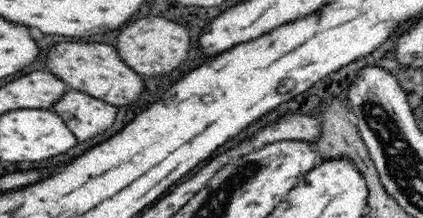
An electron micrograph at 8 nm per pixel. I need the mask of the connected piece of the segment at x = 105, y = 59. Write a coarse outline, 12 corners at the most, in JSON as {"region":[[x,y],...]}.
{"region":[[63,42],[45,66],[73,90],[131,104],[143,80],[109,44]]}

